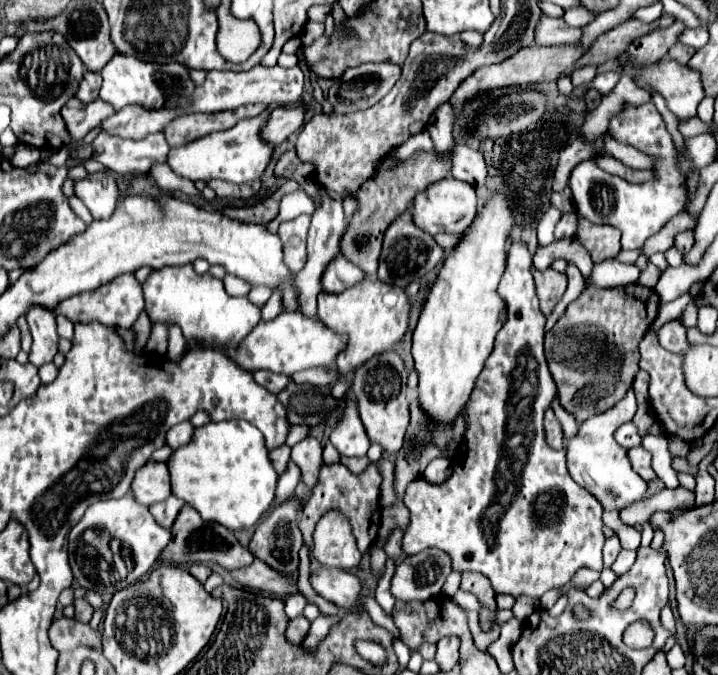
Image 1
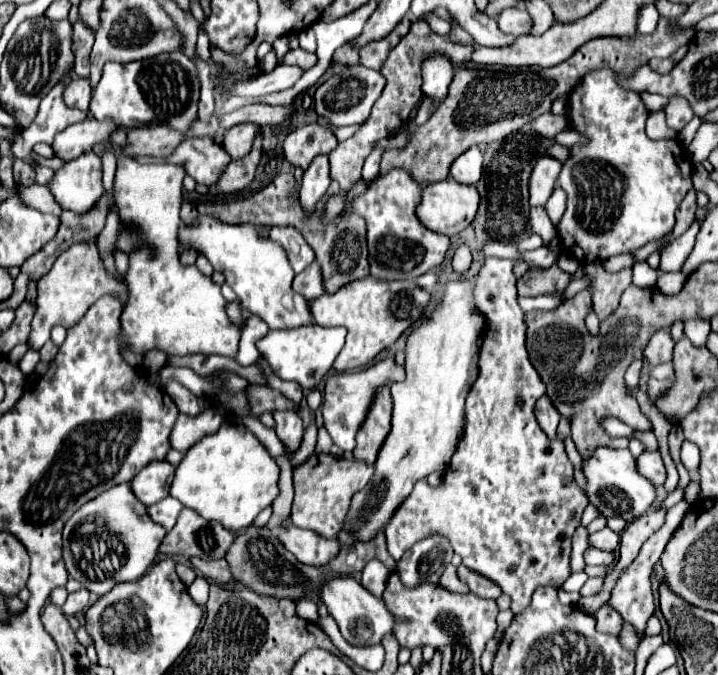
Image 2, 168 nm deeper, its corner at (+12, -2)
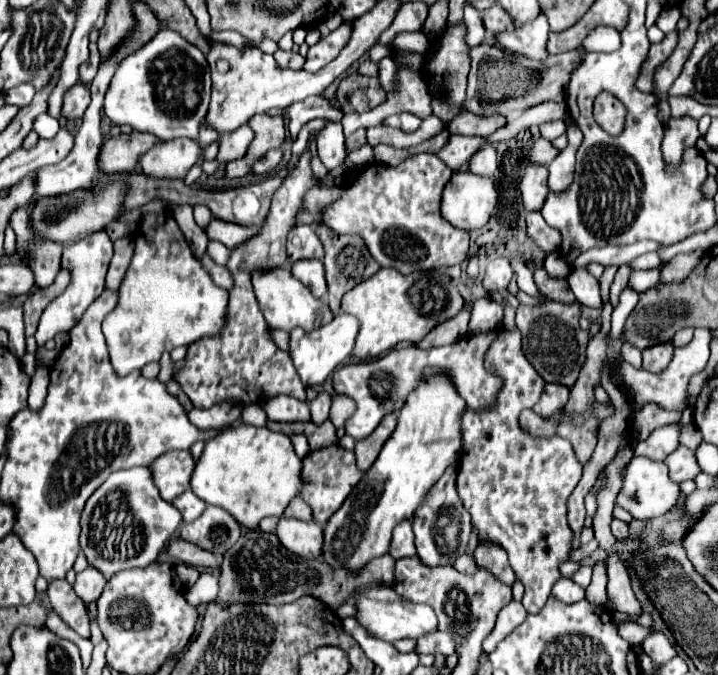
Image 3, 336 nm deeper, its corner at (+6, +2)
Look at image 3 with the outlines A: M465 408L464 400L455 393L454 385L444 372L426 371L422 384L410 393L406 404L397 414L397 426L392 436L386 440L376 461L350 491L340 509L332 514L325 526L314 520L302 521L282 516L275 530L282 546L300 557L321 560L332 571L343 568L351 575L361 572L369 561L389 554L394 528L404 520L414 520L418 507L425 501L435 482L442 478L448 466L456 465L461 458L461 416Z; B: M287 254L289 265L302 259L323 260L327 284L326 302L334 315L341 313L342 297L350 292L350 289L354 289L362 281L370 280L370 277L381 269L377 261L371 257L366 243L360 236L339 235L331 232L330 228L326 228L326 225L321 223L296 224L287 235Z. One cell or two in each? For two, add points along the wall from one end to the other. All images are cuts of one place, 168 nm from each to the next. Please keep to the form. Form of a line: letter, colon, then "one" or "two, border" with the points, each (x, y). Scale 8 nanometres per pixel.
A: two, border (323, 526), (322, 543), (321, 559)
B: two, border (314, 225), (314, 232), (323, 248), (323, 260)

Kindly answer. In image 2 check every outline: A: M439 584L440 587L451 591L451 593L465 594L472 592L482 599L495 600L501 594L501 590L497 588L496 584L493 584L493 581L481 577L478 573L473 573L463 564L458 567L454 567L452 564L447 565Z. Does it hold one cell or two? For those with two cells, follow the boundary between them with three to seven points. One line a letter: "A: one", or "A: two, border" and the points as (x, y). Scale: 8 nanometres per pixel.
A: two, border (457, 567), (456, 575), (468, 587), (469, 591)

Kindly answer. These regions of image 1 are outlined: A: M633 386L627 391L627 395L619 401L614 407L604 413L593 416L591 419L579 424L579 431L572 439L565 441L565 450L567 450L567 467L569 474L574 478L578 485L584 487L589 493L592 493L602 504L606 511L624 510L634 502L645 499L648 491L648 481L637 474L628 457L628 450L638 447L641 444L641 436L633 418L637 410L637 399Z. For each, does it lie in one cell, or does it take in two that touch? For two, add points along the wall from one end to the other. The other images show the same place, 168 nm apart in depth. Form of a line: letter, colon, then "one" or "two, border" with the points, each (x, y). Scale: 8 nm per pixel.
A: two, border (632, 421), (624, 422), (614, 432), (615, 440), (627, 450)

